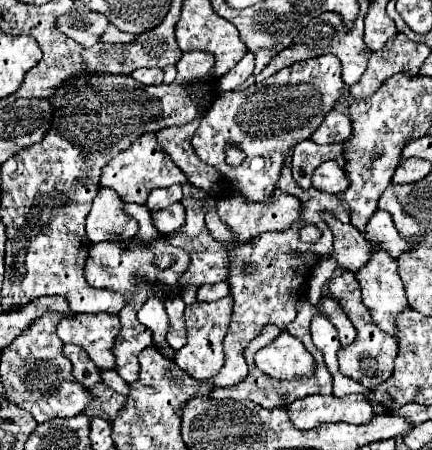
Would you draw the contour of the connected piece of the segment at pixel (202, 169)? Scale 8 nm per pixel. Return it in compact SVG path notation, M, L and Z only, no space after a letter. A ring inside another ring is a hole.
M197 117L195 121L183 125L183 127L169 127L169 129L161 129L157 131L157 143L161 145L161 149L173 159L173 163L187 175L189 183L207 191L209 195L213 195L213 185L217 185L219 181L223 181L221 173L217 169L213 169L211 165L203 163L195 149L191 147L191 139L195 129L199 127L201 117Z

